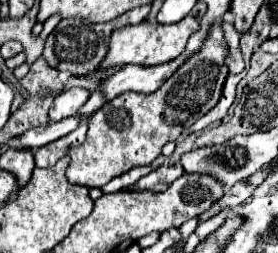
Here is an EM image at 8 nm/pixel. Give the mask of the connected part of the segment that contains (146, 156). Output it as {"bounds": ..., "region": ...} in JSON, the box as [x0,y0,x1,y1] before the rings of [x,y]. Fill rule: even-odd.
{"bounds":[66,23,228,187],"region":[[[214,23],[206,35],[204,45],[184,61],[176,73],[164,81],[154,93],[126,93],[102,105],[88,121],[86,141],[70,147],[72,163],[66,171],[70,183],[86,187],[102,187],[110,179],[130,171],[138,165],[150,165],[168,141],[176,141],[180,133],[206,115],[220,99],[222,85],[228,77],[226,41],[222,23]]]}

